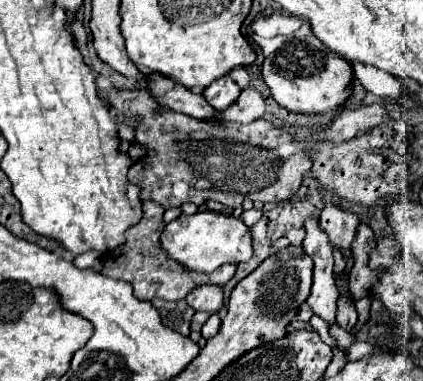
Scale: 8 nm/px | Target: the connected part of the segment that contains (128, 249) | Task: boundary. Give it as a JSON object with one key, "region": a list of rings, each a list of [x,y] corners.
{"region":[[[145,201],[143,213],[145,213],[145,217],[141,219],[141,223],[137,223],[135,227],[131,227],[127,231],[127,243],[119,249],[119,253],[113,253],[113,257],[105,259],[105,265],[101,271],[107,277],[123,279],[123,281],[131,283],[137,299],[151,301],[153,297],[161,297],[165,301],[181,301],[181,299],[185,299],[185,295],[191,289],[195,289],[195,285],[205,285],[205,283],[225,285],[235,275],[235,265],[221,265],[219,269],[203,275],[203,273],[191,273],[183,265],[179,265],[179,261],[169,259],[159,241],[159,237],[167,225],[163,221],[165,209],[155,201]]]}

